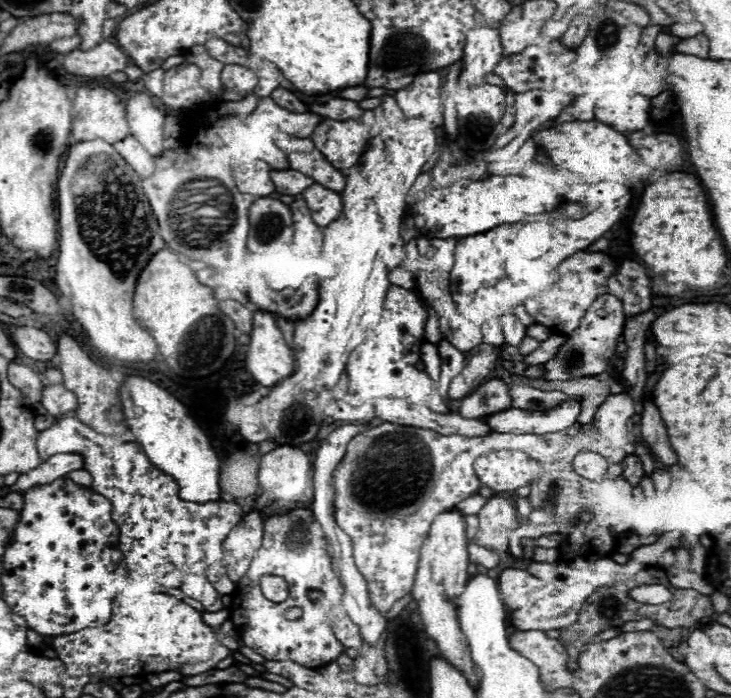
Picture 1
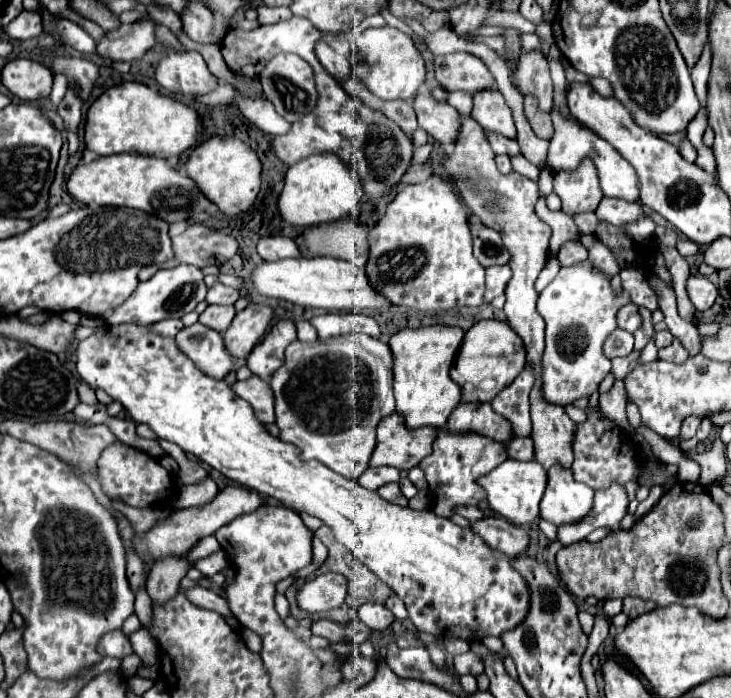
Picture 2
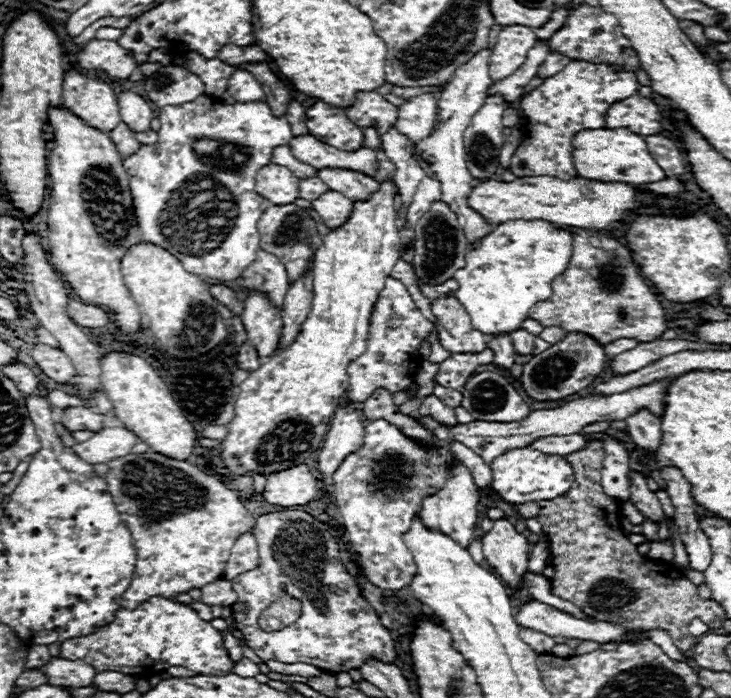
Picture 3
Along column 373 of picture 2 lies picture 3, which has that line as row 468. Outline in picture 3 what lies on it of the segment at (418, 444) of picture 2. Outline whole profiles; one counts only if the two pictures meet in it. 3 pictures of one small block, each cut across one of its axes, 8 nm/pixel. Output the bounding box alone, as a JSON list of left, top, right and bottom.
[422,462,478,548]

